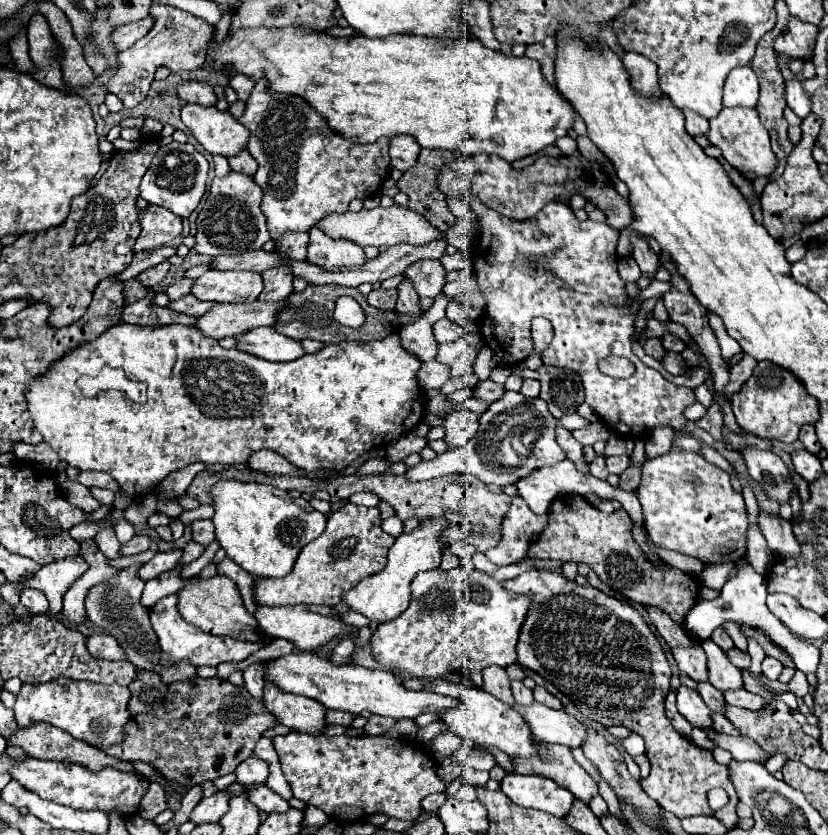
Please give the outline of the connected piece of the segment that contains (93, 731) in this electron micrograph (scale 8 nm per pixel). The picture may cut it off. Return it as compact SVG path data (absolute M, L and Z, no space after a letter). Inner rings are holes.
M70 678L52 680L46 684L24 684L16 696L16 722L30 726L32 722L50 722L90 746L108 746L122 740L122 728L130 720L128 712L130 690L118 684L104 686L94 682L76 682Z

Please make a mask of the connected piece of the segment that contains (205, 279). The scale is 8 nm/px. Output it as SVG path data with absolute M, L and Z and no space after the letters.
M208 270L192 288L196 298L214 302L254 302L260 292L262 276L244 270Z

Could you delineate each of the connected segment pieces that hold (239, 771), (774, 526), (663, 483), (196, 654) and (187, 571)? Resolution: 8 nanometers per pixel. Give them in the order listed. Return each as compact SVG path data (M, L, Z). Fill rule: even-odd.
M248 756L248 760L242 760L236 770L236 782L242 786L254 786L254 784L264 784L268 778L268 762Z
M760 512L758 526L760 526L772 554L778 560L800 556L800 542L796 540L796 536L792 532L792 522L782 520L778 514Z
M672 448L662 456L646 460L642 466L642 480L636 494L644 510L644 530L654 544L686 556L694 556L704 564L738 562L740 558L744 558L748 530L744 498L740 492L732 488L730 476L724 470L710 464L700 452Z
M166 596L162 598L160 602L156 602L152 608L150 608L150 622L152 622L152 628L158 636L158 644L162 648L162 658L160 658L160 664L162 666L172 666L180 660L188 660L190 664L194 666L218 666L220 662L242 662L246 660L250 654L258 652L262 646L270 644L274 638L264 634L262 630L260 632L260 640L256 642L246 642L246 640L240 640L240 638L232 638L232 636L212 636L208 632L202 632L200 628L196 628L194 624L188 624L176 610L176 596Z
M214 540L212 544L208 544L206 546L206 550L204 550L204 554L198 558L198 560L194 560L192 564L186 564L186 566L182 566L181 568L181 577L182 578L190 578L190 576L194 576L194 574L198 574L212 558L214 558L214 554L216 554L216 550L220 548L220 544Z

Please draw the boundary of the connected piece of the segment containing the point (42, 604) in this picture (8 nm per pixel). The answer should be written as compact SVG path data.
M24 588L22 594L20 594L20 602L22 602L22 606L28 608L28 612L30 612L32 616L44 614L46 608L48 608L46 596L44 596L40 590L34 590L34 588Z

